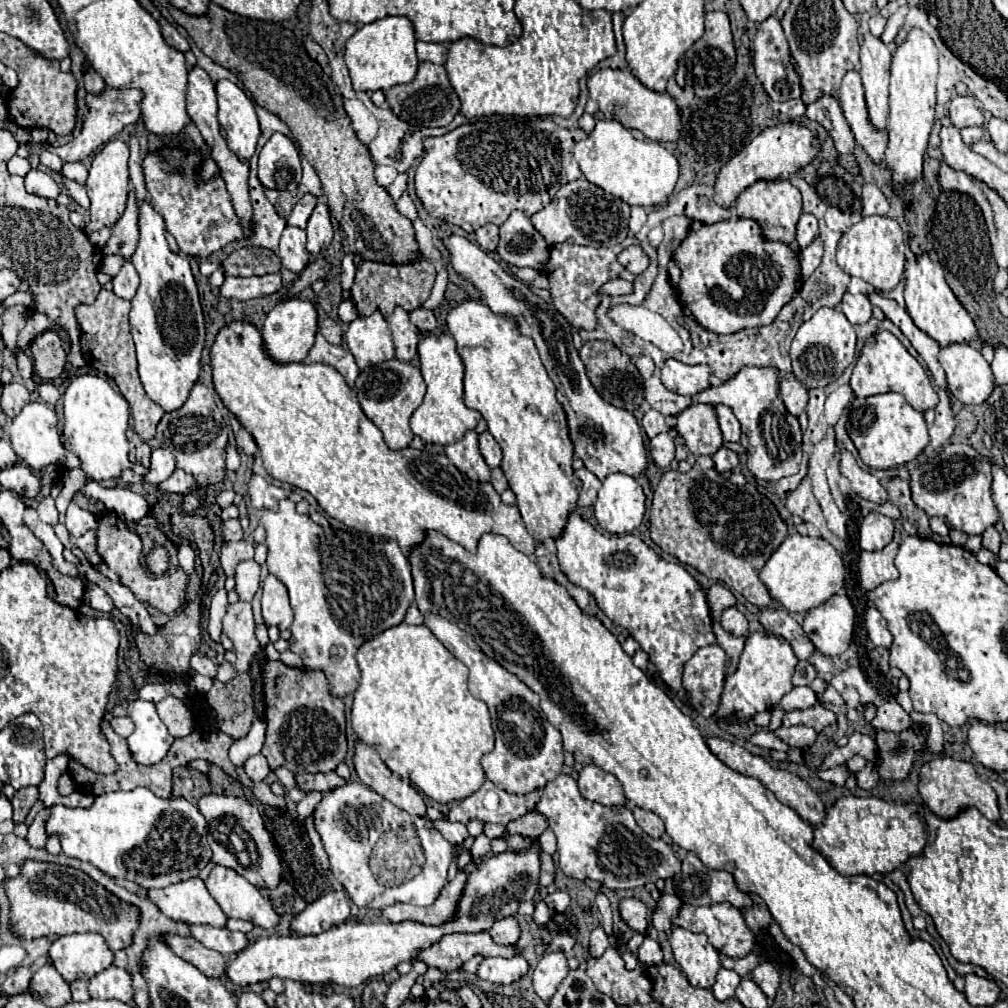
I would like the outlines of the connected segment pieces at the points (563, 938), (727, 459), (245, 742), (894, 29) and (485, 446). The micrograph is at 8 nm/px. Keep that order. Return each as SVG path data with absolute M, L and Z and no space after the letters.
M559 934L559 936L555 936L551 942L549 942L549 946L545 948L545 952L555 952L555 950L559 950L559 952L569 952L573 946L575 946L575 936L571 936L571 934Z
M719 448L715 454L713 454L713 462L715 462L715 470L717 472L727 472L727 470L733 470L737 464L739 464L739 458L735 452L727 450L727 448Z
M257 718L249 730L249 734L245 738L239 738L235 740L235 744L231 746L231 762L235 766L243 766L247 762L247 758L255 756L261 752L263 748L263 742L265 742L265 730L267 730L267 722Z
M903 6L903 8L899 8L893 16L887 18L887 26L885 26L885 32L883 32L883 36L881 36L881 40L883 40L885 44L889 44L889 42L895 40L897 32L901 30L901 26L903 26L903 22L905 22L905 16L907 16L907 8Z
M489 432L479 434L479 450L481 450L485 462L489 464L489 468L501 466L501 448Z

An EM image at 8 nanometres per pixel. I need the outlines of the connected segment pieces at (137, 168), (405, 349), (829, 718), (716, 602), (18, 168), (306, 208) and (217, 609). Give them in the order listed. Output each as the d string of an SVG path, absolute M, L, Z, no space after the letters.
M133 136L129 140L131 148L131 158L129 158L129 176L131 184L135 186L135 194L139 200L147 200L147 190L145 190L145 180L143 180L143 170L141 170L141 154L139 154L139 142Z
M397 306L393 314L387 318L387 324L393 332L393 344L397 350L397 358L401 362L411 362L417 356L417 342L421 338L421 332L409 320L409 312Z
M817 702L807 710L793 710L783 718L783 726L797 726L797 724L811 726L819 734L827 726L835 724L835 714L829 708L825 708L821 702Z
M713 584L713 586L707 588L707 602L709 602L709 608L711 608L713 620L719 620L719 616L725 608L735 606L735 596L723 584Z
M13 156L9 162L7 162L7 168L9 168L9 172L13 172L13 174L17 174L17 176L25 176L29 170L31 170L31 164L29 164L29 160L25 160L25 158L21 158L21 156Z
M305 194L305 196L295 204L295 208L293 208L287 224L289 224L289 226L297 226L297 228L305 228L305 226L307 226L307 220L309 220L313 208L315 208L315 204L317 204L317 198L315 198L313 194Z
M222 588L213 596L211 608L209 608L209 634L211 634L211 640L215 640L215 642L221 642L223 618L225 618L225 614L227 614L227 608L229 608L227 590Z

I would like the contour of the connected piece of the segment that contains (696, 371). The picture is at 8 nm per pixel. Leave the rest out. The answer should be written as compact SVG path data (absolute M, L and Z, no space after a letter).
M669 358L661 368L661 382L667 390L677 392L681 396L695 396L709 388L711 368L707 364L689 366Z

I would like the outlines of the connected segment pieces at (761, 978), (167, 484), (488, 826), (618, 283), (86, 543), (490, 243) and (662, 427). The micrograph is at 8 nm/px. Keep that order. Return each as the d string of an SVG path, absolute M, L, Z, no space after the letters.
M763 962L759 964L753 972L751 972L751 978L759 984L759 988L767 994L767 998L773 998L777 988L779 988L779 972L773 964L769 962Z
M175 470L173 476L161 484L161 488L163 488L165 492L187 494L187 492L191 492L191 490L197 488L197 480L195 480L191 474L183 472L183 470Z
M485 823L483 833L490 839L503 838L509 840L509 835L506 833L505 826L501 824Z
M617 278L617 280L611 280L609 284L605 284L605 292L609 296L621 296L621 294L631 294L633 292L633 284L623 280L623 278Z
M89 530L87 534L83 534L81 537L71 536L71 542L76 545L80 550L83 550L83 554L87 556L89 562L101 562L99 554L97 554L97 537L93 530Z
M485 224L475 232L475 240L485 252L495 252L499 244L499 228L495 224Z
M647 410L641 424L643 424L643 430L645 430L645 434L649 438L653 438L653 436L657 436L661 432L669 432L669 426L667 426L665 418L657 410Z

